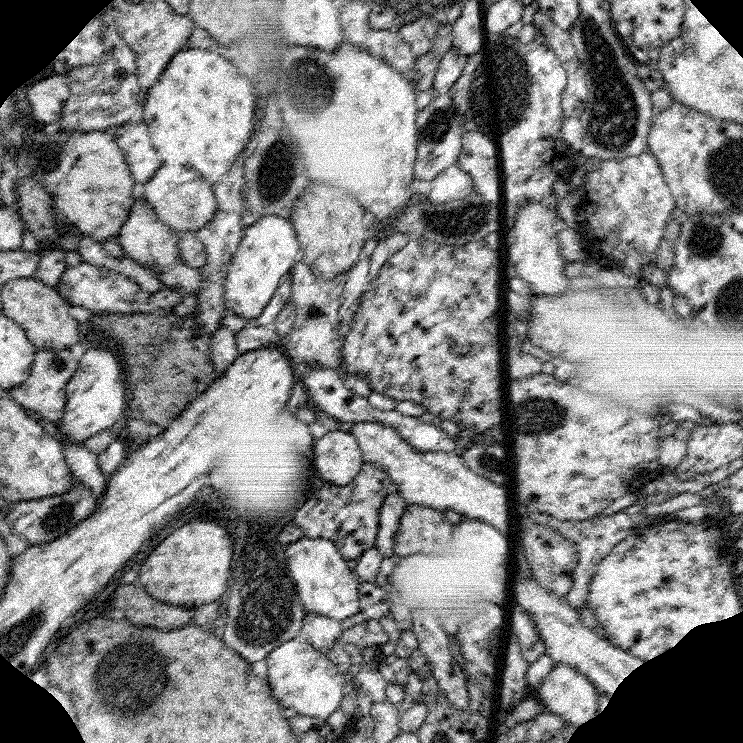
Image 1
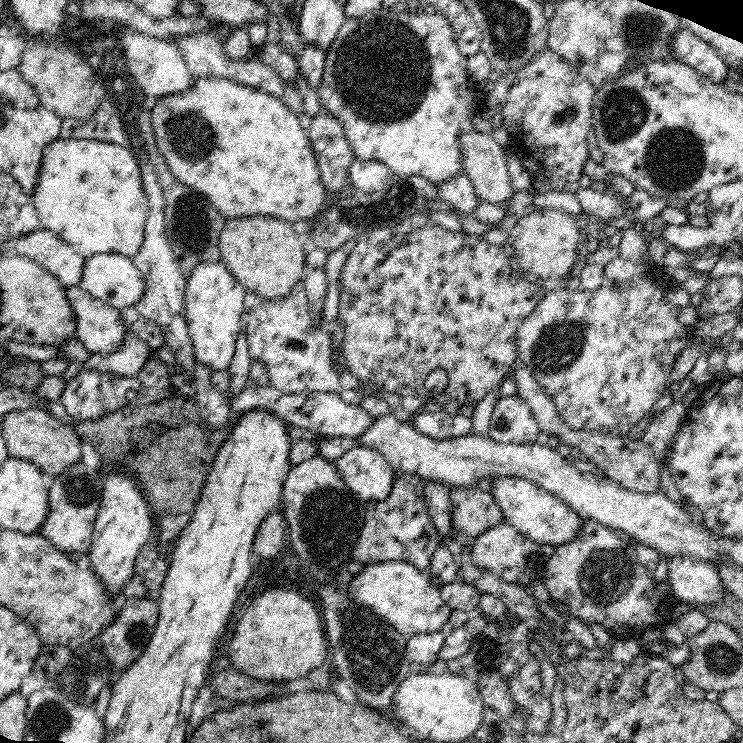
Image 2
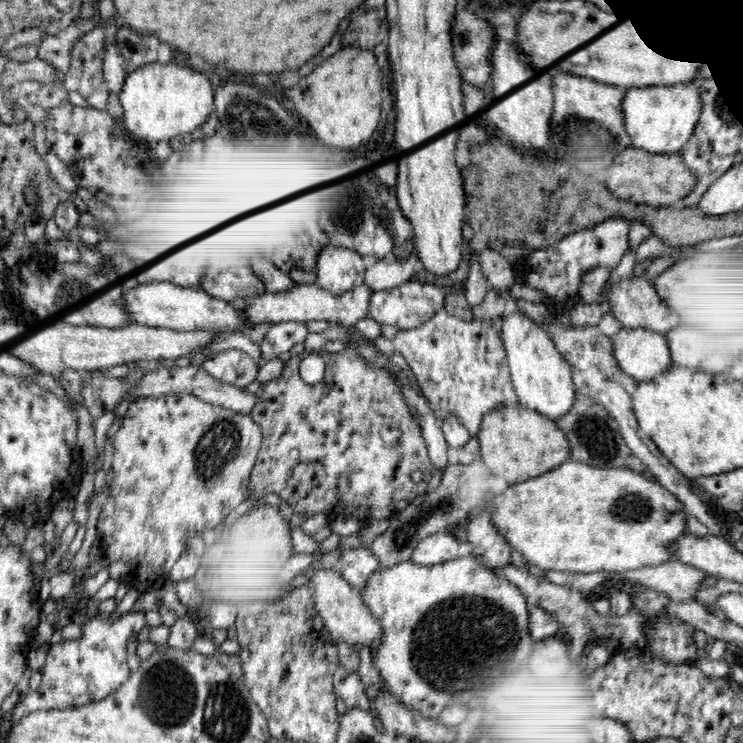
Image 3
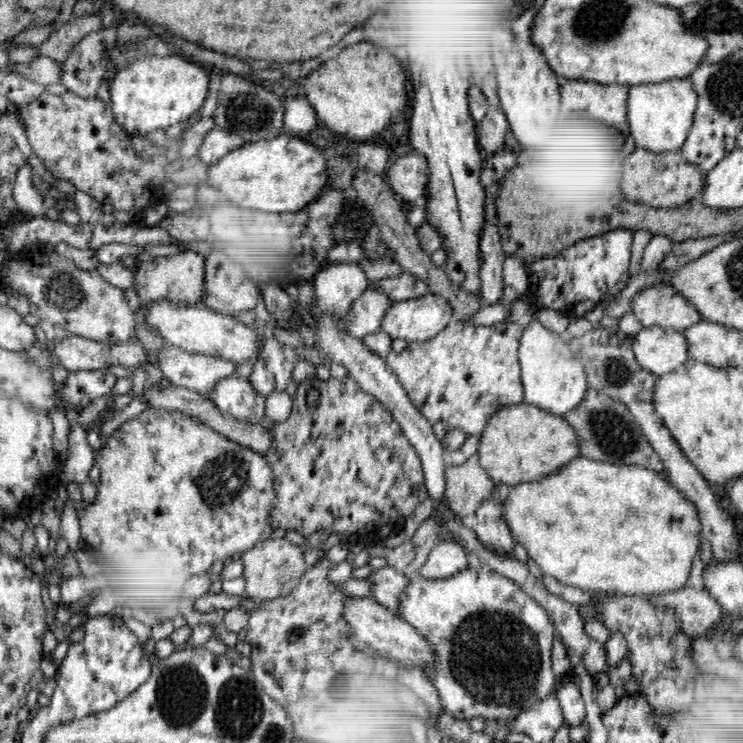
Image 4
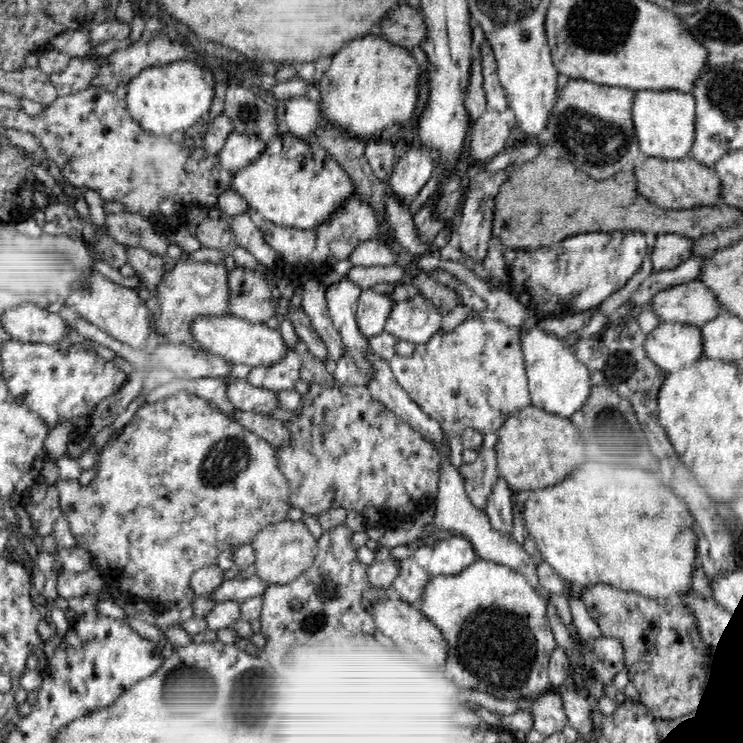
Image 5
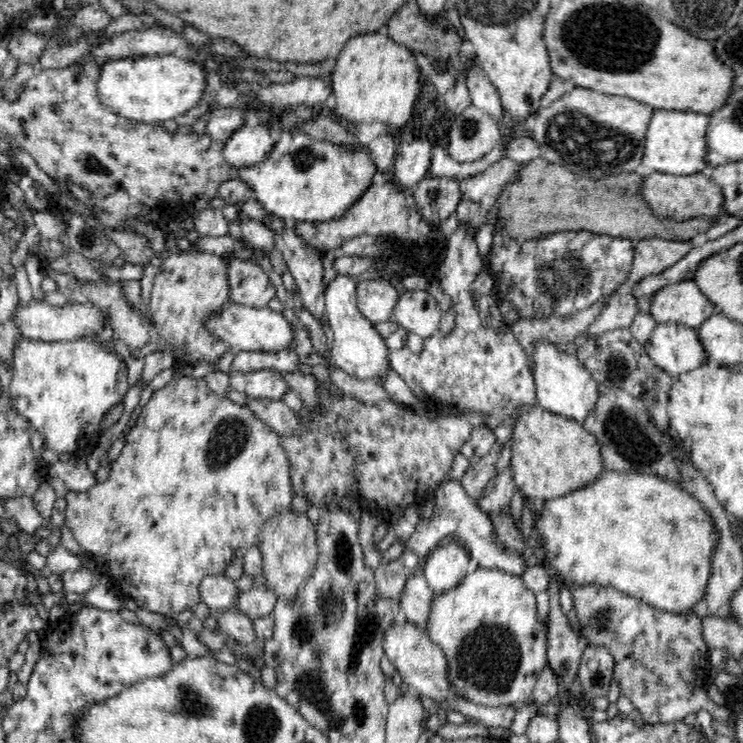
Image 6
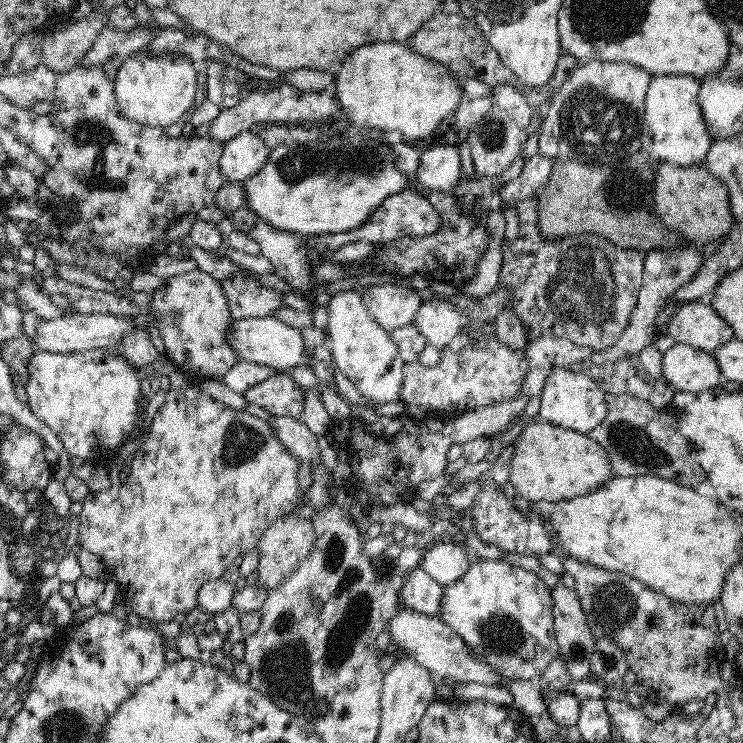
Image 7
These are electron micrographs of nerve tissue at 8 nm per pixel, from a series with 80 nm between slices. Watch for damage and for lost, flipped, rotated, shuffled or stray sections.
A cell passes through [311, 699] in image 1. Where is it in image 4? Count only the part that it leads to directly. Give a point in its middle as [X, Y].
[151, 94]

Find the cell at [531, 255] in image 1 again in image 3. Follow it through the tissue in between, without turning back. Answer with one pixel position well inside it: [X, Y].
[341, 606]

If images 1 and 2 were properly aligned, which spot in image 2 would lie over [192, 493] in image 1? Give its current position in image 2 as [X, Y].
[248, 571]

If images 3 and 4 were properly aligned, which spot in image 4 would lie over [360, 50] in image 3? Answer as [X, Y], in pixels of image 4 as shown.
[372, 47]

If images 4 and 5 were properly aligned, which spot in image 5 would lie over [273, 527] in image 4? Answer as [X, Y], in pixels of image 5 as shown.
[276, 510]

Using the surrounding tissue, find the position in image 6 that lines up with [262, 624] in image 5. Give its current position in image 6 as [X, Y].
[270, 651]

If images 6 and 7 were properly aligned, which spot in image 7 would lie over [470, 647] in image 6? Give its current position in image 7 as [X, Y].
[478, 625]

